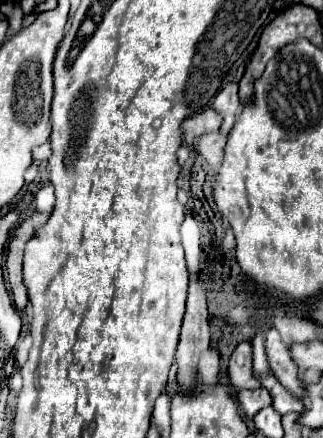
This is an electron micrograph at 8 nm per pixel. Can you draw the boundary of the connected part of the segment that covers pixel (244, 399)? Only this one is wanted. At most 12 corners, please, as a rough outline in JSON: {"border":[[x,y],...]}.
{"border":[[263,387],[239,391],[237,405],[245,417],[253,417],[271,395]]}

